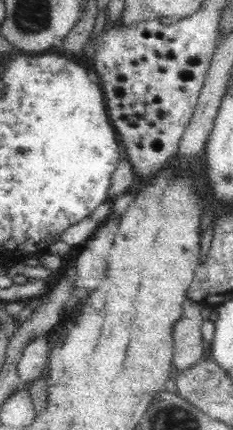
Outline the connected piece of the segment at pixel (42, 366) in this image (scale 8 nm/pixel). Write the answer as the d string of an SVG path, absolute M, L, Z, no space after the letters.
M48 335L36 337L30 341L26 350L18 362L16 372L21 382L31 383L31 381L39 378L49 364L49 343Z

